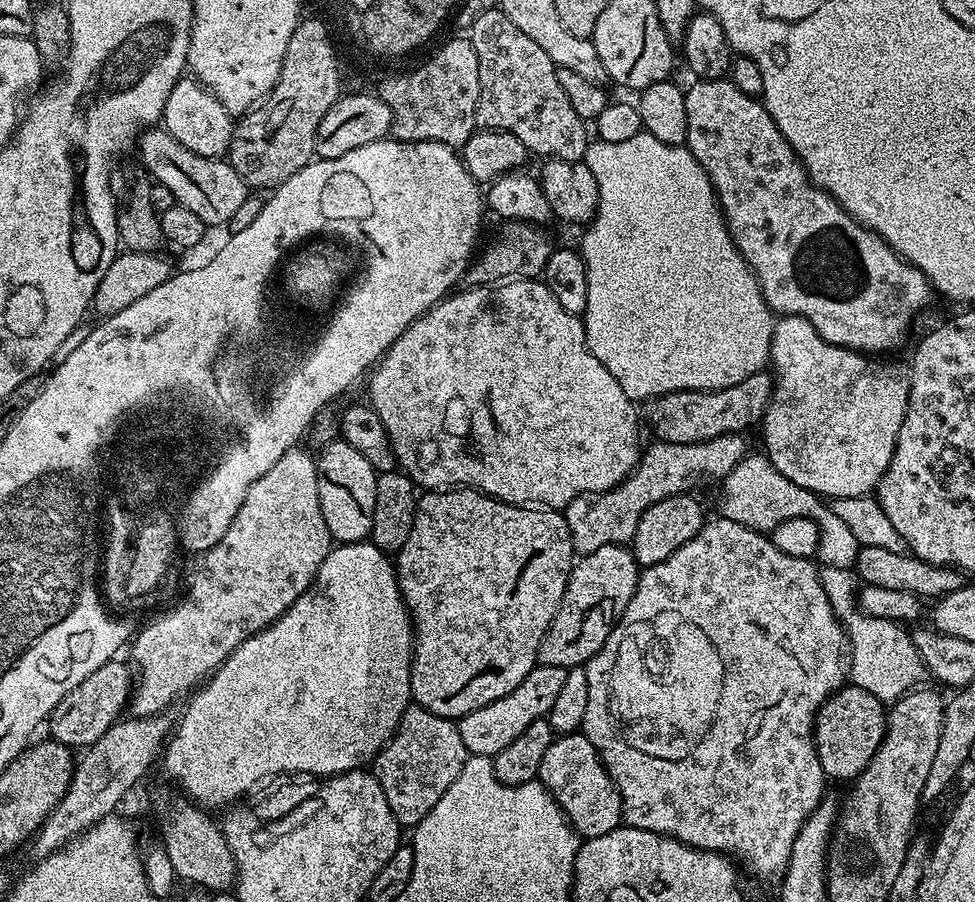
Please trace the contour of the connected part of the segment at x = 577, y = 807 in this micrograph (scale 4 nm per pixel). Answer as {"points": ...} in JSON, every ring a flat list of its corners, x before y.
{"points":[[580,732,560,734,553,739,550,750,542,757,538,779,558,802,577,836,610,834,610,830,621,827,624,811,616,784,600,761,596,747]]}

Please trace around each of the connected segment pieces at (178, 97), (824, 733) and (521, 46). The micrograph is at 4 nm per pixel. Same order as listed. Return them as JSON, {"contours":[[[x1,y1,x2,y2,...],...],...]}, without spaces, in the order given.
{"contours":[[[181,78,174,86,174,90,170,90,170,98,166,98,162,127,175,140,182,142,186,150,194,154,220,158,231,146,234,117,226,110,226,106,222,106,222,102,218,102,215,94,199,80]],[[849,683,842,686,827,700,820,713,816,716,814,739,818,762,822,762,822,770,829,781,855,781,863,774,866,766,874,758,878,746,882,746,884,735,888,732,888,712,886,704,870,694,868,690,860,689,858,685]],[[493,6,485,12,478,14,475,22,470,25,470,39,474,46,474,54,478,54,478,82,480,93,478,94,478,106,476,107,477,129,494,128,497,132,509,132,514,134,526,147,529,153,540,155,540,158,565,160,574,162,583,161,584,151,588,149,590,137,586,129,586,121,579,116,570,106,570,98,566,98,566,90,558,83,557,66,550,62,546,50,540,49,532,39,499,7]]]}

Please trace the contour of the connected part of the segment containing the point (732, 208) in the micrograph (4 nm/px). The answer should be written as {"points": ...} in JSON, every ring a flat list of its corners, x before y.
{"points":[[730,78,722,80,701,80,697,79,696,84,687,85,684,97,686,98,686,130,688,131,687,148,692,151,694,158,706,170,710,178,712,188,716,192,716,199,720,202,720,210,724,214,724,225,728,227,730,238,734,242,736,249,742,253,744,260,756,275,756,280,760,284,760,293,764,296,764,303,772,309,773,313,780,316,804,316,814,330,826,341,839,348,849,348,855,352,865,354,888,354,891,348,896,348,908,336,908,331,912,328,912,323,916,320,916,315,931,302,934,297,934,289,928,277,922,274,907,260,902,260,893,248,873,232,870,228,865,228,841,206,829,192,824,192,816,187,808,178,808,169,798,158,798,154,786,142,782,130,774,122,774,118,764,109,763,103,757,97,742,94,738,86]]}

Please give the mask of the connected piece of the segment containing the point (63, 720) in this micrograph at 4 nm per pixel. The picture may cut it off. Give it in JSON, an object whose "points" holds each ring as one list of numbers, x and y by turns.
{"points":[[120,658,107,660,90,678,82,678,58,706,54,706,51,716,46,721,46,732,51,739,73,750,89,748,106,730,110,730,117,720,125,715,130,704,130,693,134,687,134,672]]}

